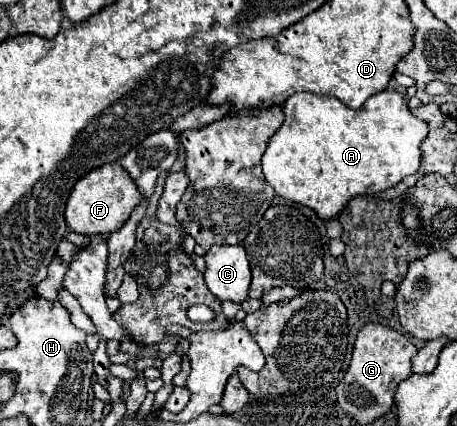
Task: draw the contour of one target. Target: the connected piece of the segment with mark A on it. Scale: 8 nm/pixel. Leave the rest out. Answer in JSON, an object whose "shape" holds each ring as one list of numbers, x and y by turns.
{"shape":[[397,91,375,93,359,109,349,109,329,95,295,93,283,103,283,113,285,121,271,137,261,159,265,179,279,197,311,207,323,221,339,217,353,197,377,195,415,173,421,165,421,143,427,137,427,123,411,115]]}

